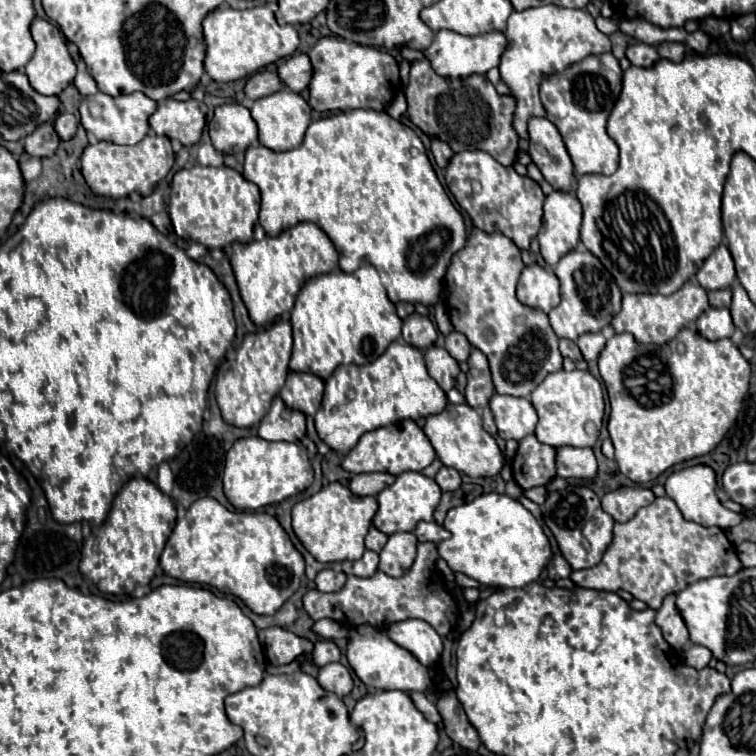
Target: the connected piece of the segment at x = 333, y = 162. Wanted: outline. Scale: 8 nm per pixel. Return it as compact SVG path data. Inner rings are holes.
M358 108L358 110L338 112L338 114L332 114L332 116L324 116L320 120L314 120L308 126L308 130L306 130L304 142L298 148L294 148L294 150L274 152L270 148L262 146L262 144L250 146L246 150L246 160L244 160L244 172L242 174L244 174L246 180L254 182L260 188L260 194L262 194L262 202L260 202L260 224L266 230L268 236L278 236L286 228L292 228L294 224L300 224L300 222L314 222L334 242L334 246L338 250L338 256L340 256L340 268L344 272L354 272L362 264L362 258L368 258L368 262L378 270L378 274L382 278L382 284L384 284L384 288L388 292L388 298L392 302L400 302L400 300L402 302L422 302L424 306L436 306L440 302L442 278L446 274L446 268L450 264L452 254L458 252L464 246L464 242L466 242L466 226L464 226L464 220L462 220L460 212L454 208L454 204L450 202L446 190L438 182L436 172L434 172L434 168L432 168L432 164L430 164L430 160L426 156L426 148L424 148L422 140L416 136L416 132L410 126L394 120L384 110L378 112L378 110Z

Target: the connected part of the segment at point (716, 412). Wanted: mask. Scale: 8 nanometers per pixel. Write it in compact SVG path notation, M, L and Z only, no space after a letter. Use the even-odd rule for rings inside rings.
M682 328L674 340L662 346L636 342L628 332L614 334L600 352L598 366L610 398L608 434L616 448L618 468L624 476L638 484L658 478L664 470L678 462L714 450L736 422L750 384L750 364L730 338L706 340L698 330L690 328ZM680 342L684 344L682 354L678 352Z

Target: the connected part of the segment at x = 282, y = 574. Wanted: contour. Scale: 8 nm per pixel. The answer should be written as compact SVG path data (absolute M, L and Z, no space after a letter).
M196 500L174 526L160 556L168 576L200 582L238 596L254 614L274 614L300 586L304 558L280 522L266 512L230 512L218 500Z

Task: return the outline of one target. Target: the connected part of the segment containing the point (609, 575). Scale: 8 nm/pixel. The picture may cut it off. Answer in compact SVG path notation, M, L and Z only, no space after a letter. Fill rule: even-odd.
M660 496L652 504L640 508L628 522L616 522L614 540L604 552L602 562L594 568L572 572L570 580L580 588L606 592L626 590L652 610L658 610L670 592L678 594L698 580L732 576L740 570L742 562L736 546L722 528L706 528L684 520L678 506L668 496Z

